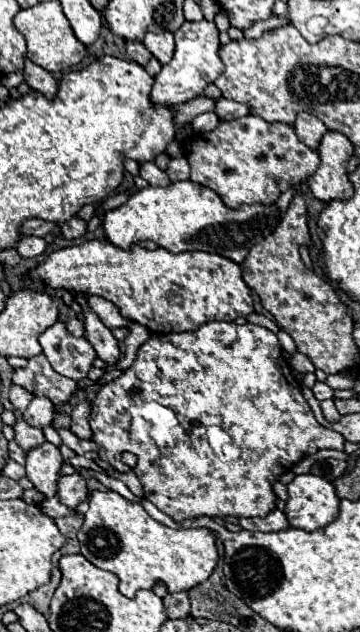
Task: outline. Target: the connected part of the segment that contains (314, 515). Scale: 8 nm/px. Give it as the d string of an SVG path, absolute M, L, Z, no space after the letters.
M296 475L288 485L286 517L292 527L314 531L332 523L340 513L340 499L332 481L318 475Z

